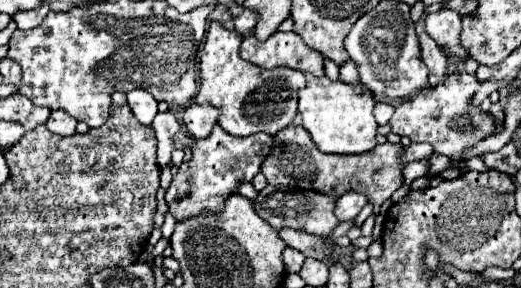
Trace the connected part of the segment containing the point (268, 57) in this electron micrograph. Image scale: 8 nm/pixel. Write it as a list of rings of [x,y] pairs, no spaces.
[[[276,31],[270,39],[262,43],[254,35],[248,35],[242,41],[240,55],[262,69],[288,65],[292,69],[300,69],[316,77],[324,75],[324,57],[320,55],[320,51],[308,47],[294,31]]]

